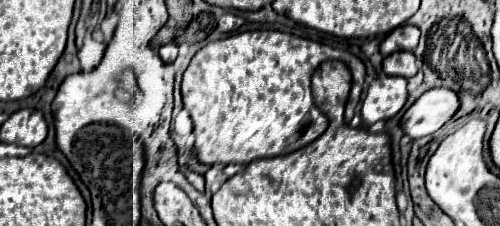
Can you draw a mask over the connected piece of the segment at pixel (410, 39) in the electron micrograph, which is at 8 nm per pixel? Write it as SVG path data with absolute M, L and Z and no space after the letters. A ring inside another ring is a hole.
M401 25L397 29L393 29L381 43L381 53L389 55L395 53L397 49L405 49L405 51L415 51L419 43L419 29L415 25Z

